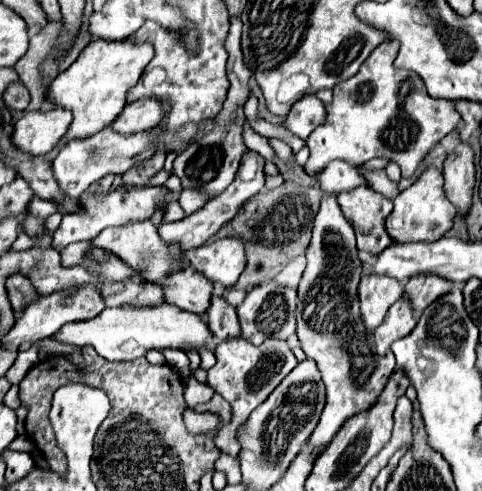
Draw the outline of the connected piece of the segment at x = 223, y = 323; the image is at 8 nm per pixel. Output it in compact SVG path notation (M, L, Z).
M215 284L211 296L211 308L207 312L207 326L211 328L217 340L229 340L239 336L239 320L235 314L235 306L229 306L223 296L223 286Z

